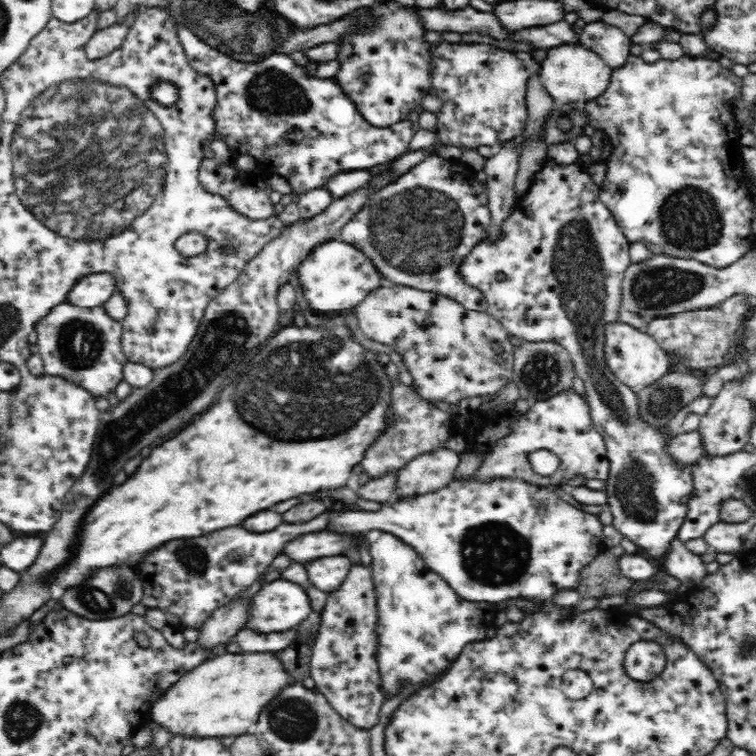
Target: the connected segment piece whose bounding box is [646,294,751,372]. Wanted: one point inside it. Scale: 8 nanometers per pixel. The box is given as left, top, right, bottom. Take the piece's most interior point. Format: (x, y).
(702, 339)

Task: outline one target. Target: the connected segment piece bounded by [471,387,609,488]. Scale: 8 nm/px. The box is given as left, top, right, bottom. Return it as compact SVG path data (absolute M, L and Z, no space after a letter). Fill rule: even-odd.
M572 387L564 389L552 398L540 399L511 424L511 431L504 434L496 442L496 446L486 454L482 466L472 474L472 478L480 481L491 481L496 477L514 477L522 481L530 481L541 487L552 488L564 480L572 480L576 476L606 480L609 475L609 460L604 439L592 426L589 406L586 398L577 394ZM537 450L549 450L559 458L559 467L552 476L541 477L534 472L531 455Z

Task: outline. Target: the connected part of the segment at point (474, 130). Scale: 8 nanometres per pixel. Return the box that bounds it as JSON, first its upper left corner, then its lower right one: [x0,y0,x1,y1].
[431,40,541,146]

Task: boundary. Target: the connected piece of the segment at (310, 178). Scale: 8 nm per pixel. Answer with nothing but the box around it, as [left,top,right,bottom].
[176,23,420,195]

